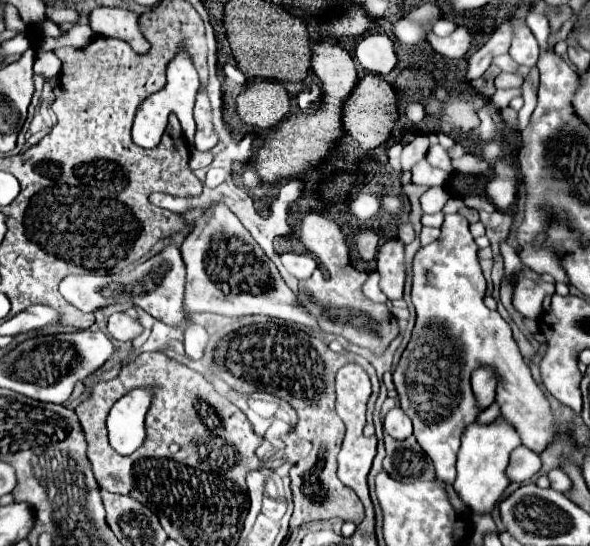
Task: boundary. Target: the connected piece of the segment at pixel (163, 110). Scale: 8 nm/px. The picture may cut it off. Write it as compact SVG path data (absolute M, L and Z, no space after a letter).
M180 51L168 65L168 85L166 85L166 89L146 97L142 101L142 105L138 107L136 117L134 117L134 125L132 125L132 141L140 147L146 147L146 149L156 147L160 143L160 137L162 137L164 129L166 129L168 115L176 113L186 141L192 143L194 141L194 131L196 131L196 125L194 125L194 119L192 119L192 107L194 107L196 91L198 91L198 73L196 73L192 61L190 61L188 53Z

